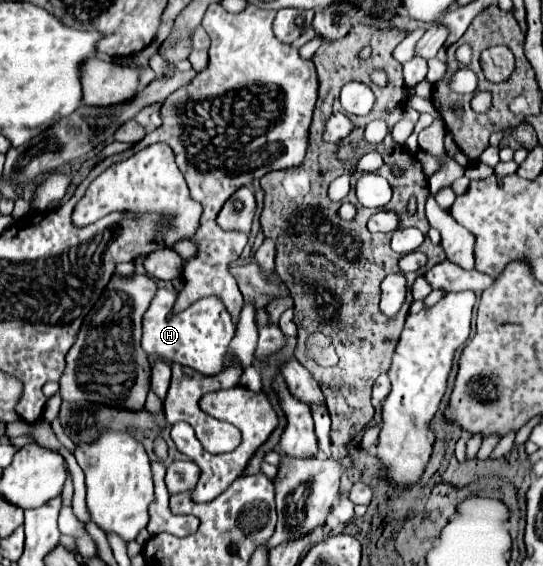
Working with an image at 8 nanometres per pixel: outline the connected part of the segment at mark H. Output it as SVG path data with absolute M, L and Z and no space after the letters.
M159 288L156 292L142 321L142 349L152 357L180 363L196 371L220 371L226 347L236 329L230 313L226 307L222 307L218 297L206 297L192 303L186 311L173 315L171 310L176 301L176 292L174 288Z

